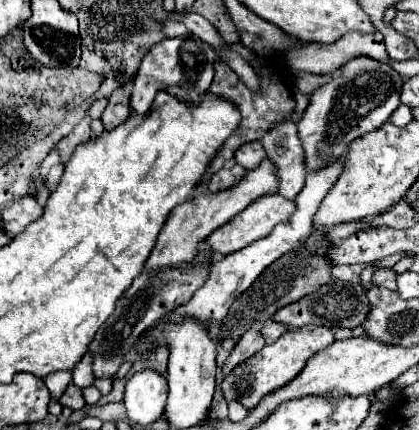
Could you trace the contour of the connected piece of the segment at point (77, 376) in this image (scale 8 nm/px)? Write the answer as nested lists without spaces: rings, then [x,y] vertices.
[[[87,351],[81,361],[73,368],[72,382],[76,386],[84,388],[93,384],[95,379],[92,371],[93,360],[92,354]]]

